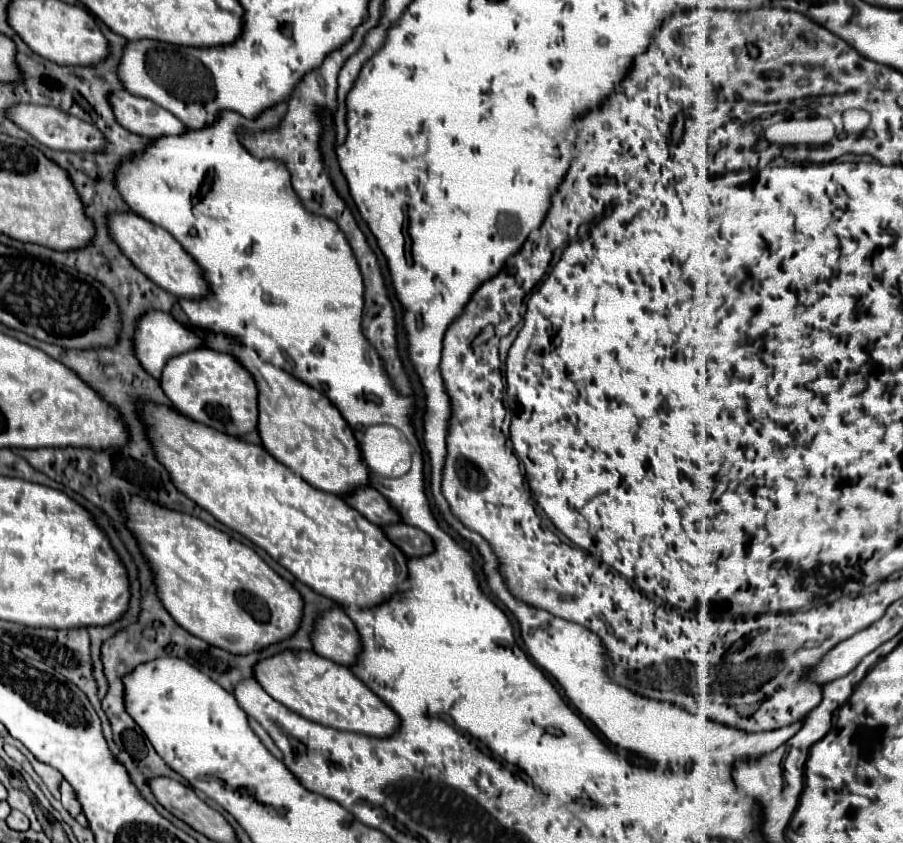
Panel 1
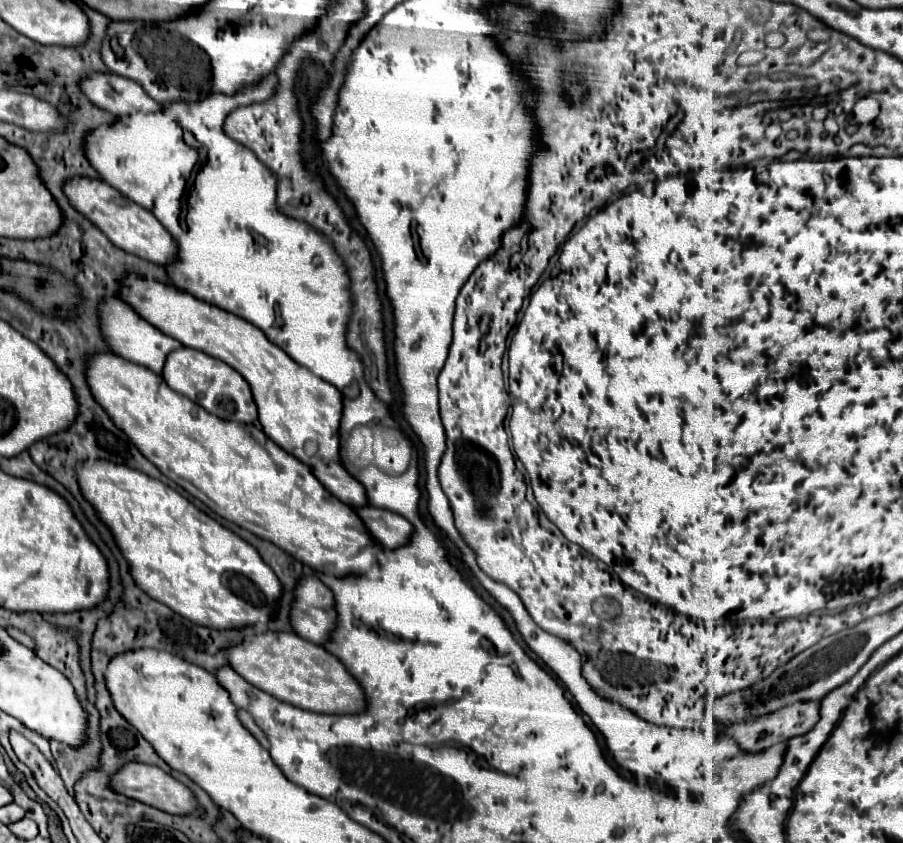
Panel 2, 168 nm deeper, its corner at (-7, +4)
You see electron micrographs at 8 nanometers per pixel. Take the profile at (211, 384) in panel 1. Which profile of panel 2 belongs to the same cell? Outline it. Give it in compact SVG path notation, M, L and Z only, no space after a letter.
M180 347L180 349L172 351L166 359L162 377L170 389L186 395L190 401L202 405L208 413L212 413L220 419L240 421L240 423L254 423L258 419L256 403L254 403L248 381L236 369L226 365L224 361L210 357L198 349Z

